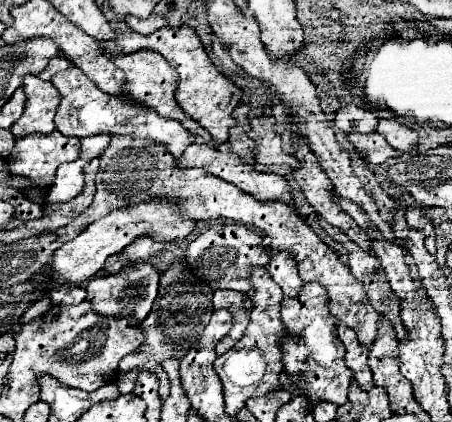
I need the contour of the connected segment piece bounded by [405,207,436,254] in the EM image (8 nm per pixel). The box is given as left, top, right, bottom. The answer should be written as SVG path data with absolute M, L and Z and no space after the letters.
M409 207L405 213L408 216L408 222L410 222L410 226L414 226L414 228L420 228L424 232L425 246L431 254L435 254L436 245L435 245L435 230L434 224L431 218L420 212L418 209Z

